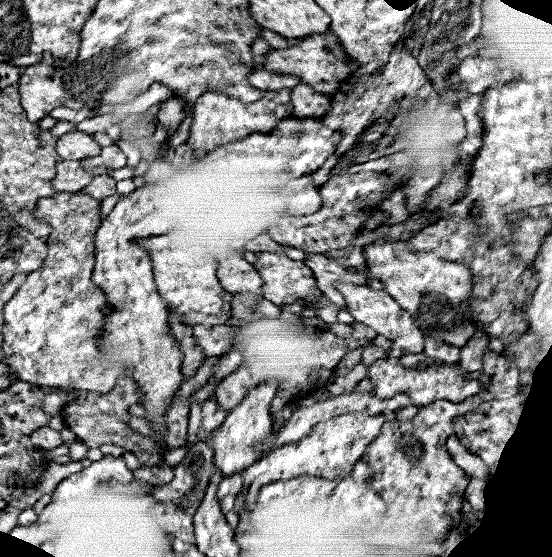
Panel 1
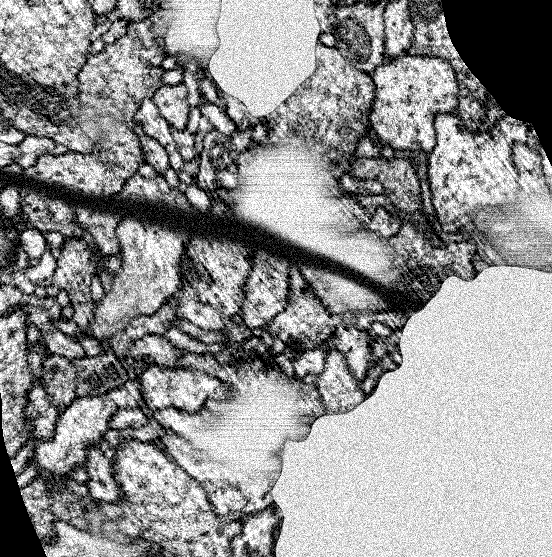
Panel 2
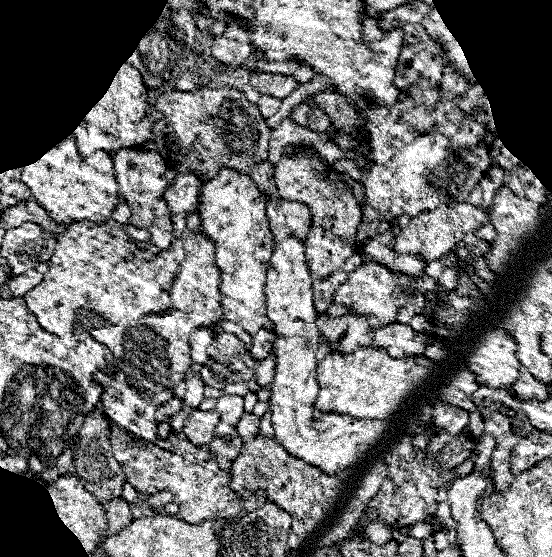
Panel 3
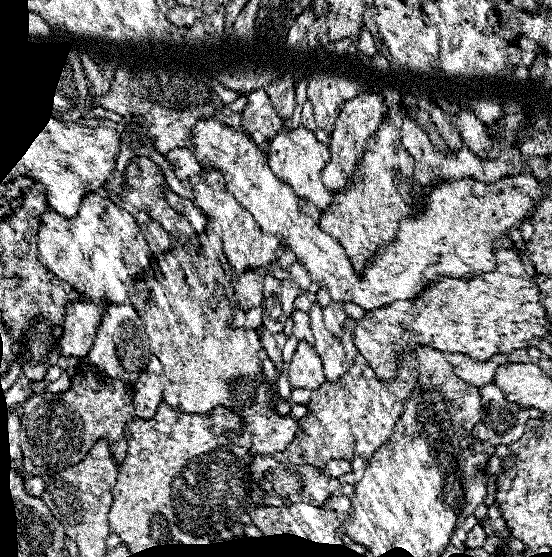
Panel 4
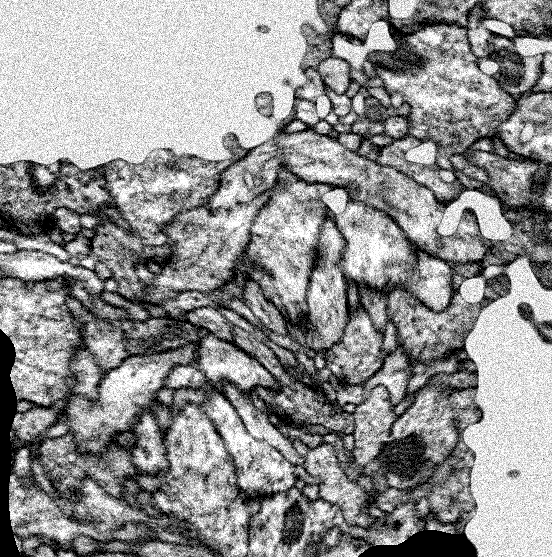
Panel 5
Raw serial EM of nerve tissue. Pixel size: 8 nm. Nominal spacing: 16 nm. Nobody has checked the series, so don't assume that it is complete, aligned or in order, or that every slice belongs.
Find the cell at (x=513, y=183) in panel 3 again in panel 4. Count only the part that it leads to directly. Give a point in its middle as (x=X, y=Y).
(x=345, y=14)

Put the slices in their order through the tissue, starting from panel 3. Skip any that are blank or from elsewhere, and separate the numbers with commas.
3, 1, 5, 2, 4

